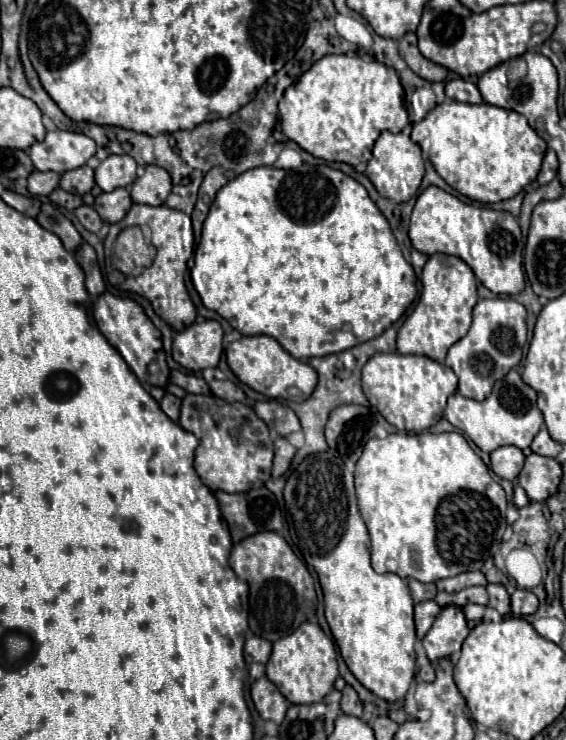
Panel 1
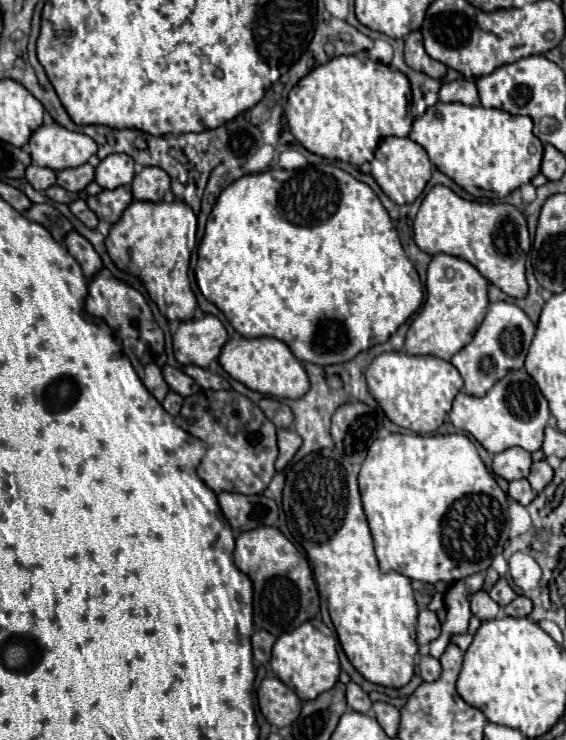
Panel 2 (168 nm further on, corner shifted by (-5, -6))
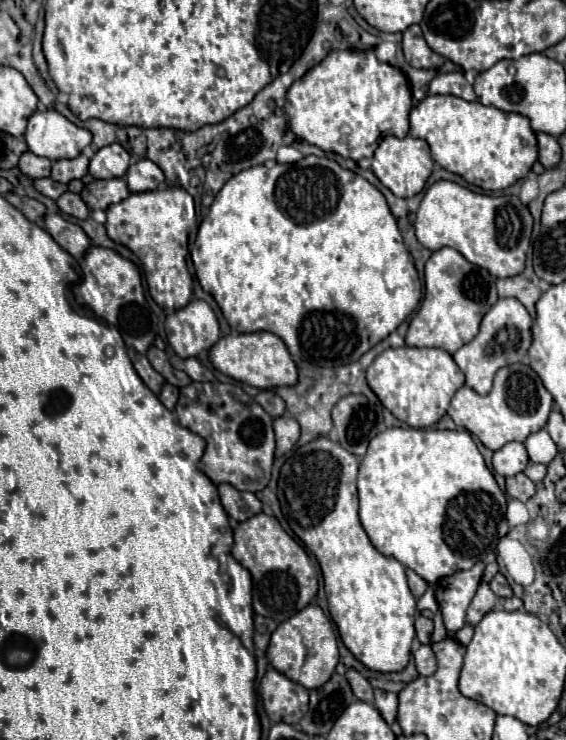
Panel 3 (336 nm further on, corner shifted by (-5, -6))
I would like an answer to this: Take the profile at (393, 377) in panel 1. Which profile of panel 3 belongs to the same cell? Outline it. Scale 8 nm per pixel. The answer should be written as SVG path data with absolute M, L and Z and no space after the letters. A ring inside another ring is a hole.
M389 347L367 369L367 383L379 397L379 401L409 427L425 429L433 427L449 407L455 391L465 383L465 375L453 361L453 357L437 347Z

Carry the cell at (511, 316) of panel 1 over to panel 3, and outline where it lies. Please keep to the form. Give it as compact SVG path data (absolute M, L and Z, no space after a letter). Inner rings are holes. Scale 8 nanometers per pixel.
M499 299L483 317L477 337L453 353L455 363L465 373L465 385L485 395L491 391L497 369L519 363L531 345L531 315L517 303L517 299Z

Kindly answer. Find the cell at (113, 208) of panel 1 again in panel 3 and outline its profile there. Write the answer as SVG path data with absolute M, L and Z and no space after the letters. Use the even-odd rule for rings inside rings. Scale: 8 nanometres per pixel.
M123 177L117 179L95 179L93 183L85 185L80 193L89 209L107 209L111 203L119 203L129 197L129 187ZM88 191L88 196L83 197L82 192Z

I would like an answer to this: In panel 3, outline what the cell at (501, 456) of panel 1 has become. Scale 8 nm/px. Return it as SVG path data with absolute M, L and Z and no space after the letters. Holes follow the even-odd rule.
M507 443L505 447L495 451L493 469L503 477L511 477L511 475L521 473L525 469L527 461L529 461L529 457L527 457L523 443Z

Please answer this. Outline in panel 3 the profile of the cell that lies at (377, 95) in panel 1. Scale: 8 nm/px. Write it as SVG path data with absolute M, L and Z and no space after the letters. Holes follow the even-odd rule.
M373 49L369 51L331 51L321 63L297 79L287 91L285 111L291 131L323 151L345 157L345 149L353 161L373 157L377 143L387 137L407 137L409 111L413 107L411 91L405 75L381 63Z

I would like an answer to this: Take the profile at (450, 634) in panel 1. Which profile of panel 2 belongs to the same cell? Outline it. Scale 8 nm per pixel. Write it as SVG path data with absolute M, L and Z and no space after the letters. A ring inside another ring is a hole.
M483 573L469 575L465 579L459 579L451 585L449 593L445 595L445 605L447 605L447 619L441 627L441 635L429 643L429 655L439 659L445 651L445 647L451 643L453 635L463 635L467 633L467 625L471 619L471 609L465 599L463 589L481 589L483 585Z

